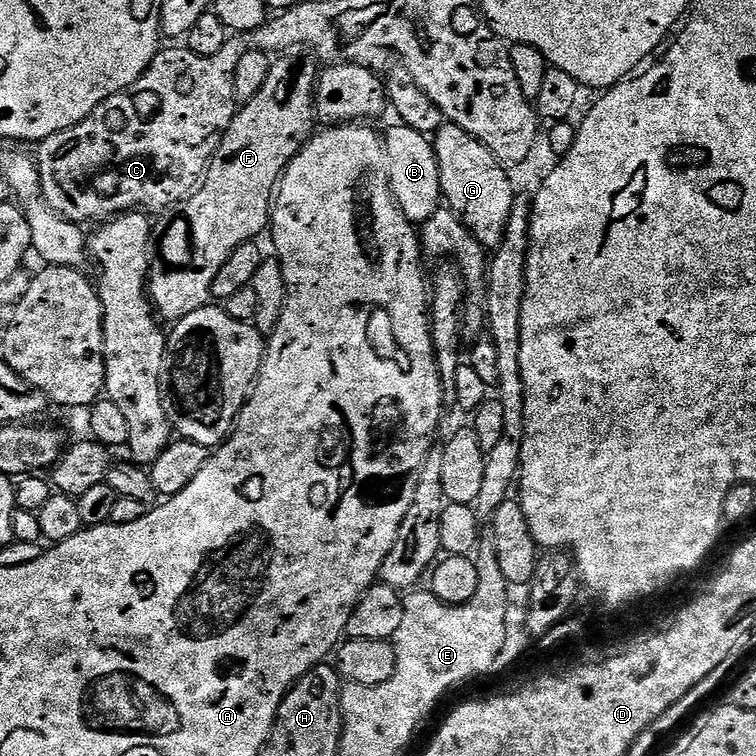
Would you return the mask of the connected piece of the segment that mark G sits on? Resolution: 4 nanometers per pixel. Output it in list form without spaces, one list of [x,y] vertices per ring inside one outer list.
[[[445,122],[431,137],[432,149],[438,158],[438,178],[443,203],[466,226],[472,237],[485,248],[494,250],[506,234],[512,208],[517,202],[518,193],[512,189],[509,169],[500,163],[499,158],[485,144],[478,142],[458,125]]]

